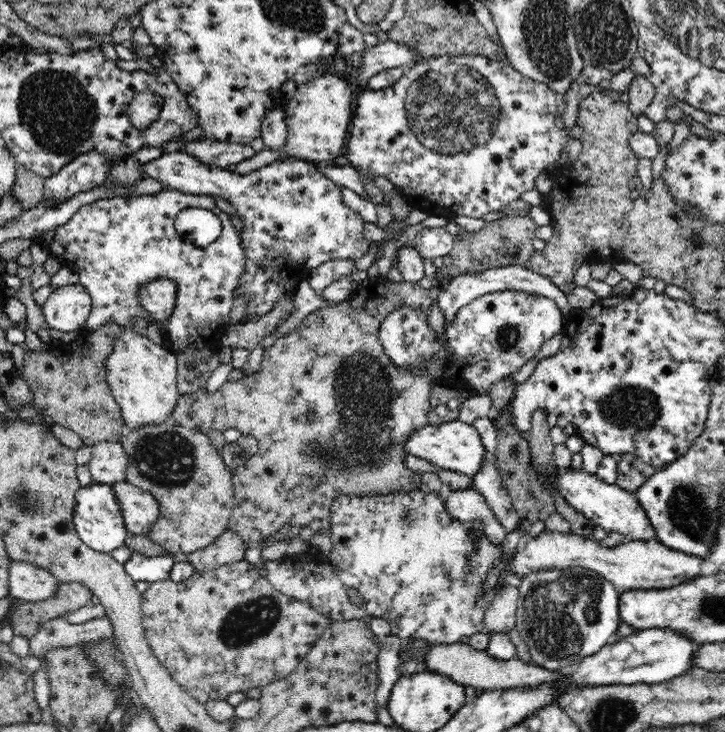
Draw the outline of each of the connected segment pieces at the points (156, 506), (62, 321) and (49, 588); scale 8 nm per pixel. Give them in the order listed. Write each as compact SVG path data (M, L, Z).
M126 480L111 484L116 490L127 525L127 532L152 534L152 528L162 517L162 505L154 494L128 483Z
M83 284L65 285L54 289L41 308L50 328L74 332L85 326L92 299Z
M22 561L11 562L10 596L22 601L50 600L59 593L59 580L50 572Z

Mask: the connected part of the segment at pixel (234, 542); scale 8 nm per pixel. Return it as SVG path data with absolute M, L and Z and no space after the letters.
M227 529L210 546L188 553L187 561L196 573L212 571L236 561L244 561L247 548L237 532Z

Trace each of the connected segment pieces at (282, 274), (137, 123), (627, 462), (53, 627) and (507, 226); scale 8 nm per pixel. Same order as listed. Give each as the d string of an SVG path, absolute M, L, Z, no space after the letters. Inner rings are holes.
M183 151L164 152L154 162L142 163L145 176L160 181L167 188L179 190L184 194L208 195L230 201L230 205L236 209L236 214L244 222L241 248L244 249L245 267L237 280L238 290L236 294L248 294L250 306L248 314L266 314L271 312L274 302L284 296L284 292L294 292L300 280L306 280L311 276L311 270L330 260L340 258L362 258L371 242L364 238L364 224L362 216L350 209L342 199L341 188L324 171L316 168L315 164L298 159L296 157L278 160L269 166L248 174L238 174L231 169L210 167L200 162L194 156L186 155Z
M149 91L136 93L128 105L127 116L136 129L143 130L160 118L160 112L165 104L165 100L156 93Z
M630 453L611 454L611 457L618 459L618 478L615 483L630 492L636 492L657 471L657 468Z
M58 617L39 625L37 634L30 638L29 655L42 659L46 652L52 652L53 649L95 643L96 640L116 643L116 635L108 617L91 618L82 624L72 624Z
M529 215L502 217L489 222L479 232L466 232L463 228L453 237L453 249L443 256L443 265L438 269L437 280L452 280L458 276L486 272L510 265L526 266L531 254L535 252L531 240L539 228Z

